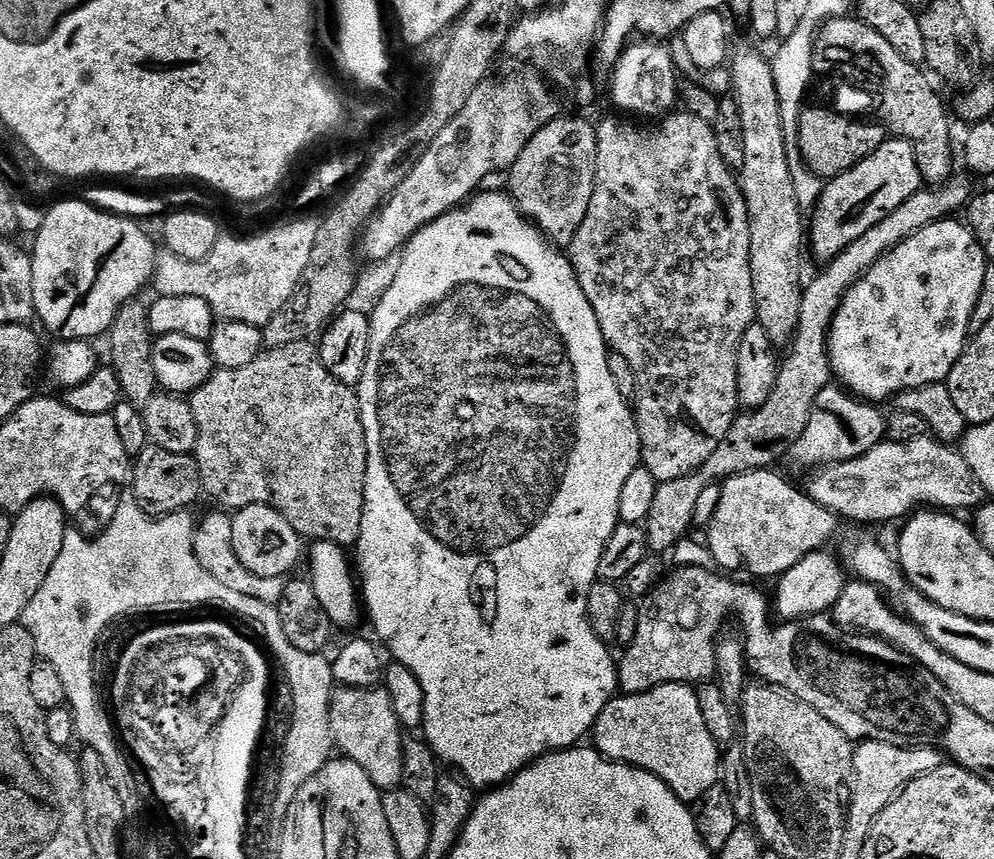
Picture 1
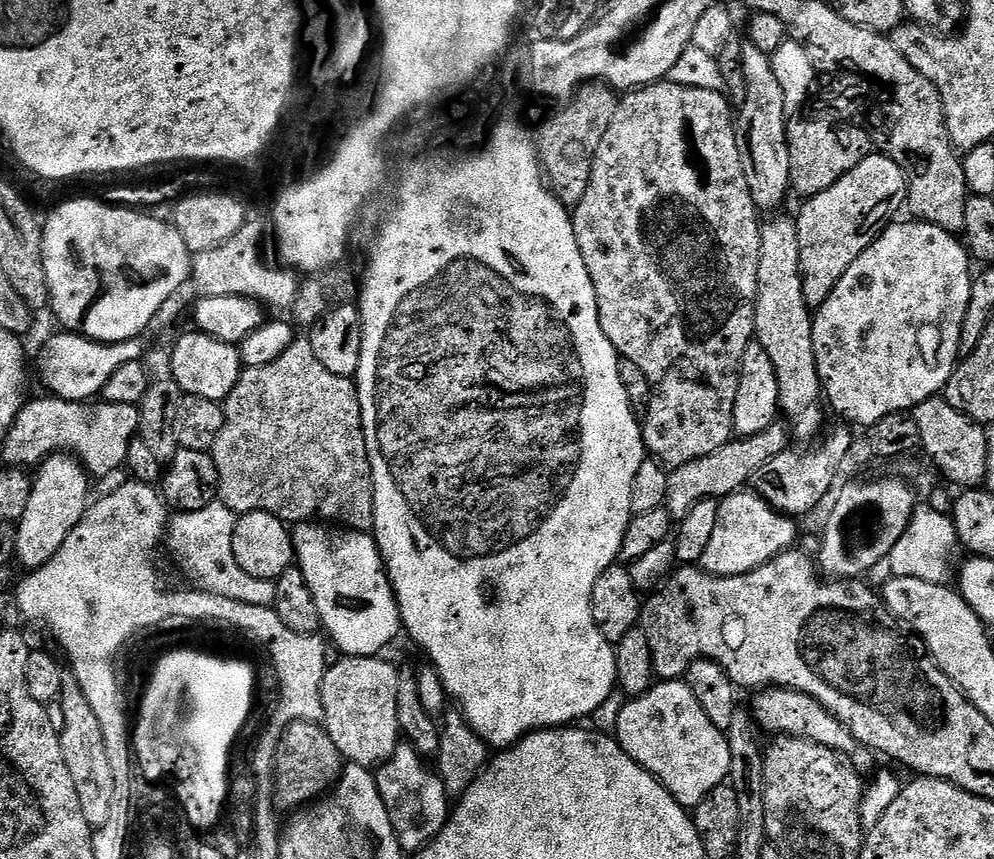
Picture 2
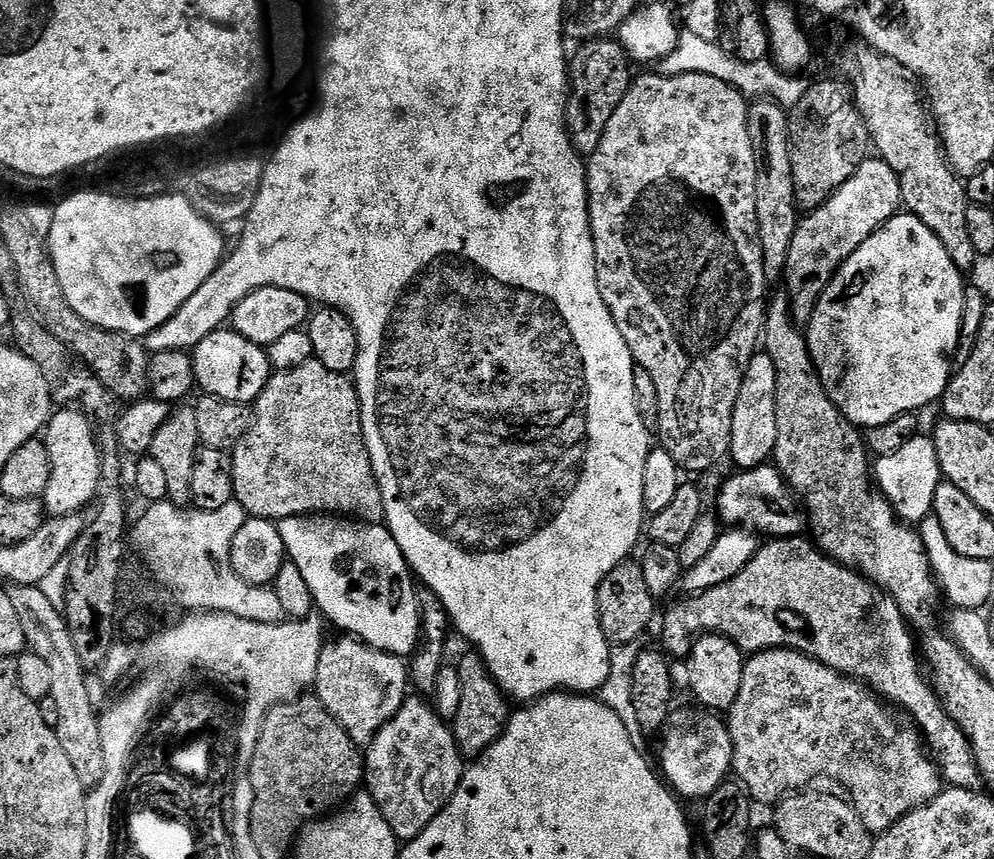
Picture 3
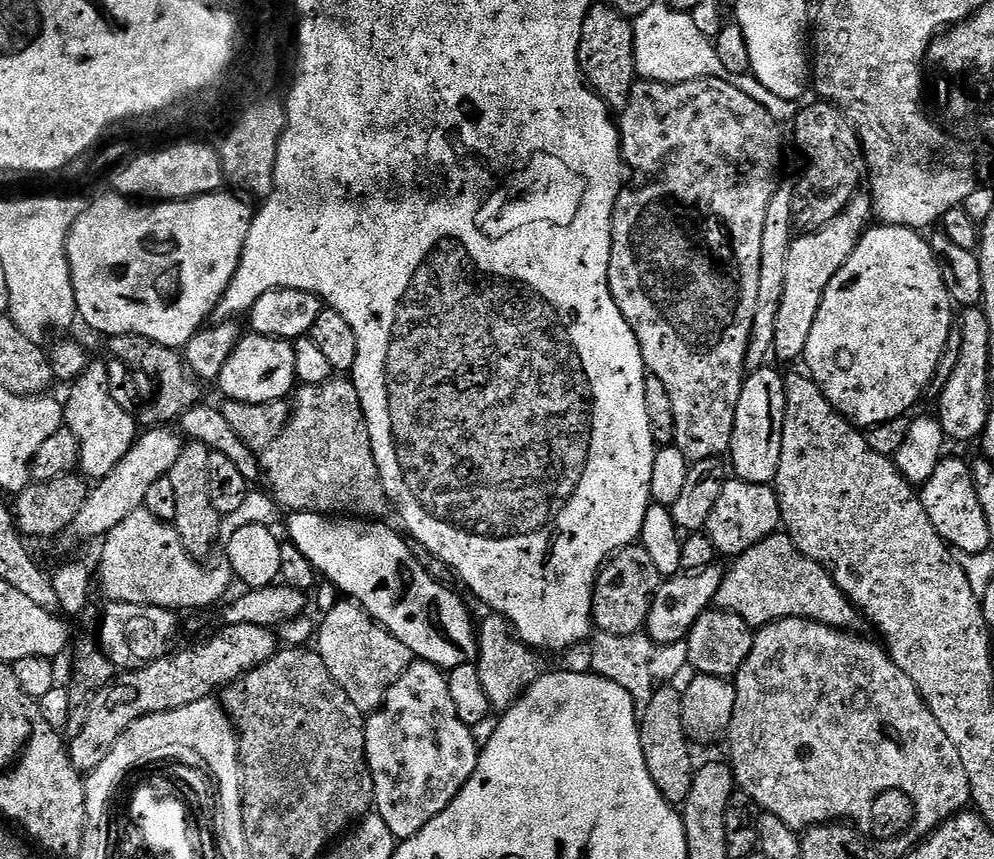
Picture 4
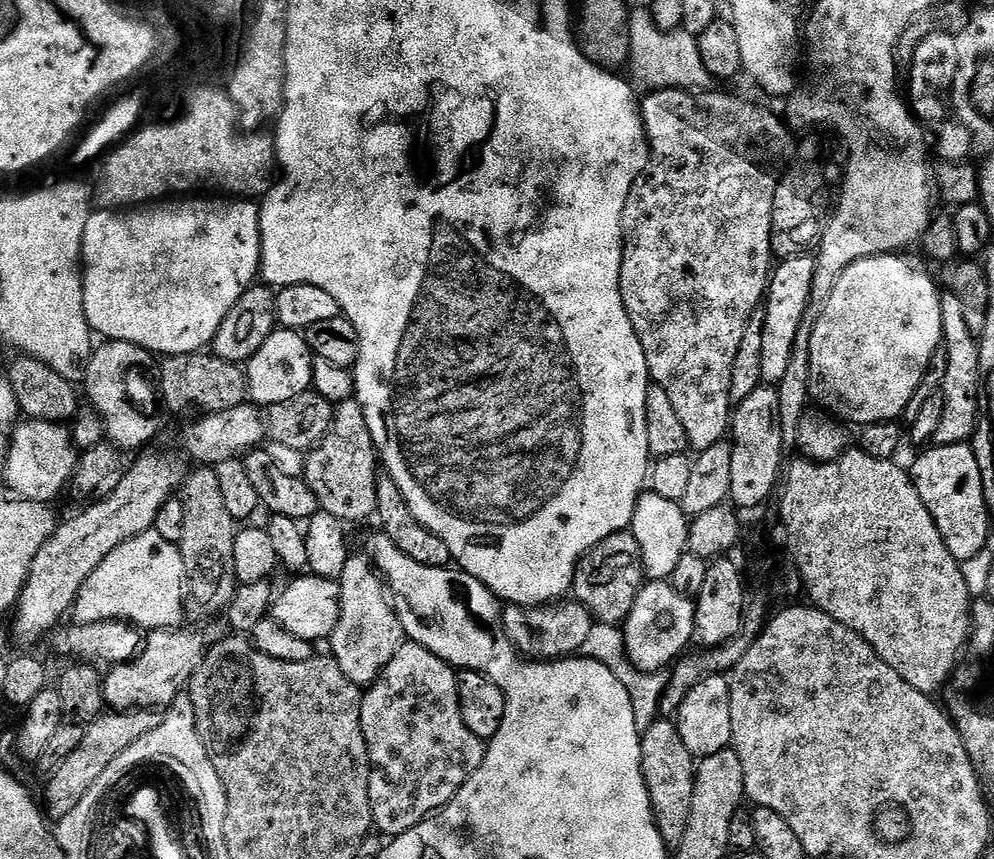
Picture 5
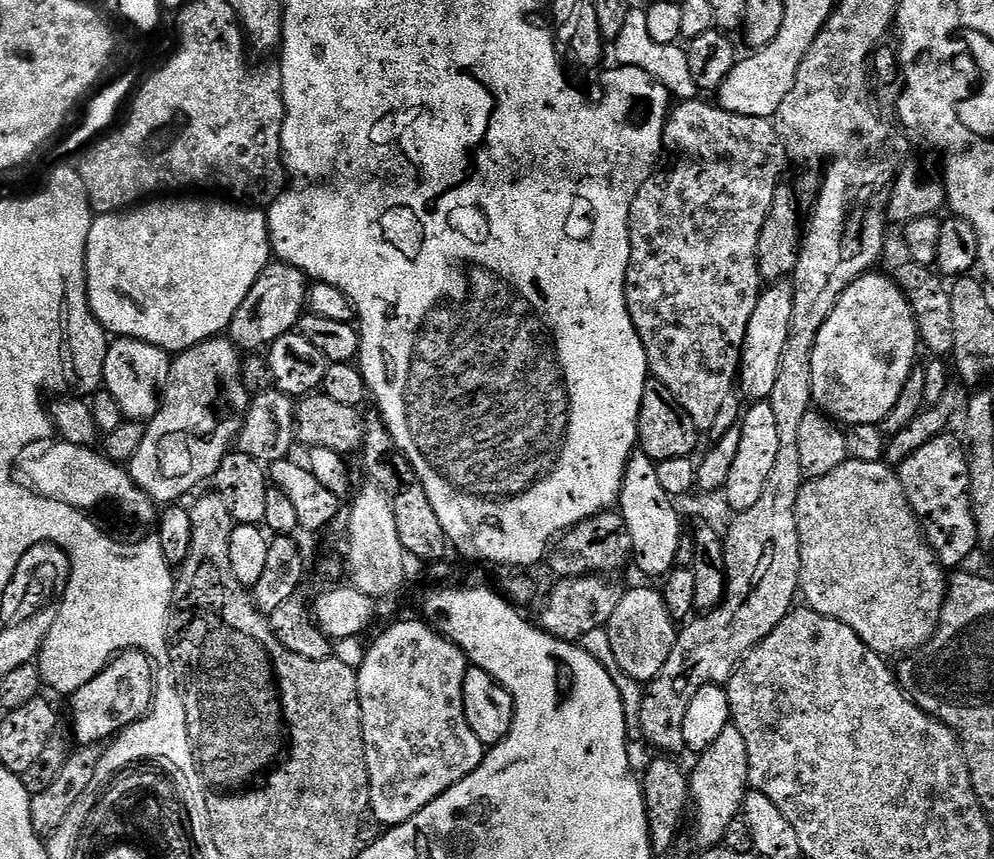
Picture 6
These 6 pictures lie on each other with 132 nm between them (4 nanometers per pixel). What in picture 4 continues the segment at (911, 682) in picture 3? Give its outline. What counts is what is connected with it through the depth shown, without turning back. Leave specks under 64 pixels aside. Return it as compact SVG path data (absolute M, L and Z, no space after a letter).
M773 534L766 537L756 545L750 546L740 556L735 557L731 564L732 569L729 567L725 571L724 581L716 595L715 607L738 614L738 618L752 625L753 629L759 630L766 624L786 618L813 620L841 630L855 629L856 620L858 621L856 607L848 601L846 594L834 582L832 575L818 562L806 558L806 554L802 554L802 550L794 546L794 542L787 534Z

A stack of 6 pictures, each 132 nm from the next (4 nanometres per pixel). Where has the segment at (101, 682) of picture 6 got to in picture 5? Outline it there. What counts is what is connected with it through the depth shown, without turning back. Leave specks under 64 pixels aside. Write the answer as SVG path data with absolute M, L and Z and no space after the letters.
M154 628L147 633L140 655L125 664L113 664L103 677L104 703L117 712L131 712L134 708L164 710L187 689L192 676L202 666L210 647L200 632L182 632L175 628Z

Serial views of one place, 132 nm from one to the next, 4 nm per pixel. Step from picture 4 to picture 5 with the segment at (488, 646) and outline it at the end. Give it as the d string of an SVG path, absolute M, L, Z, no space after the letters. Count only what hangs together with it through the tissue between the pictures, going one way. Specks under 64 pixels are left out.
M564 598L551 604L525 606L505 603L502 608L504 632L512 639L517 652L533 662L572 658L586 643L594 623L592 611L575 598Z

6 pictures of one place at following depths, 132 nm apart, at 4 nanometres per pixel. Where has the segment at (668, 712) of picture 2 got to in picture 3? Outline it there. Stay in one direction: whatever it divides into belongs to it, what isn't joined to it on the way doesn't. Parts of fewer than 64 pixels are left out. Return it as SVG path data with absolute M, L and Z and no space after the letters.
M677 711L662 736L664 745L660 748L660 764L664 767L663 779L670 785L671 791L685 801L703 801L712 796L733 771L732 739L727 727L721 721L719 724L715 715L704 715L708 716Z

